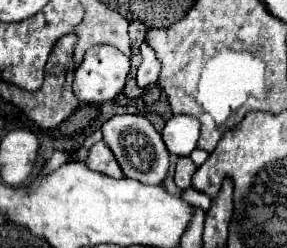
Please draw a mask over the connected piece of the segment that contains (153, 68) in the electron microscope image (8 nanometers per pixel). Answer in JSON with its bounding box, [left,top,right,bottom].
[136,43,160,89]

